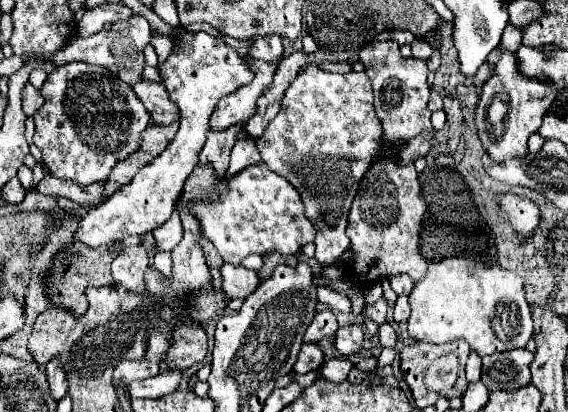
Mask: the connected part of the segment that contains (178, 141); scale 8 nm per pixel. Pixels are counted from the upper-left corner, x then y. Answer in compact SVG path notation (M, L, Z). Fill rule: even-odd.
M185 33L173 43L173 53L163 65L159 65L159 69L163 85L169 89L169 97L173 97L181 109L179 131L167 149L149 165L145 165L129 185L117 189L105 203L97 205L85 217L81 217L75 239L89 247L101 247L131 235L143 235L151 229L161 227L171 217L177 197L181 195L189 173L199 161L213 107L221 97L239 89L239 85L247 85L253 77L253 71L247 67L245 59L239 57L237 51L225 45L219 37L207 33Z

